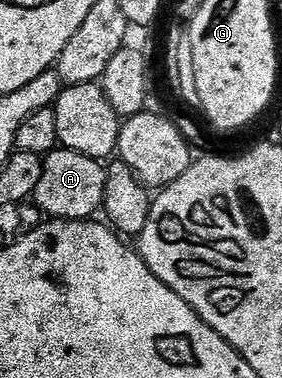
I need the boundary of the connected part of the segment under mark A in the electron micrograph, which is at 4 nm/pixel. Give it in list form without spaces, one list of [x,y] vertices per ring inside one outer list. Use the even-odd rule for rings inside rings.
[[[62,148],[52,150],[43,158],[41,180],[35,189],[33,202],[36,202],[51,220],[77,222],[98,215],[95,213],[100,213],[108,175],[103,166],[100,159],[81,156],[81,152]]]

